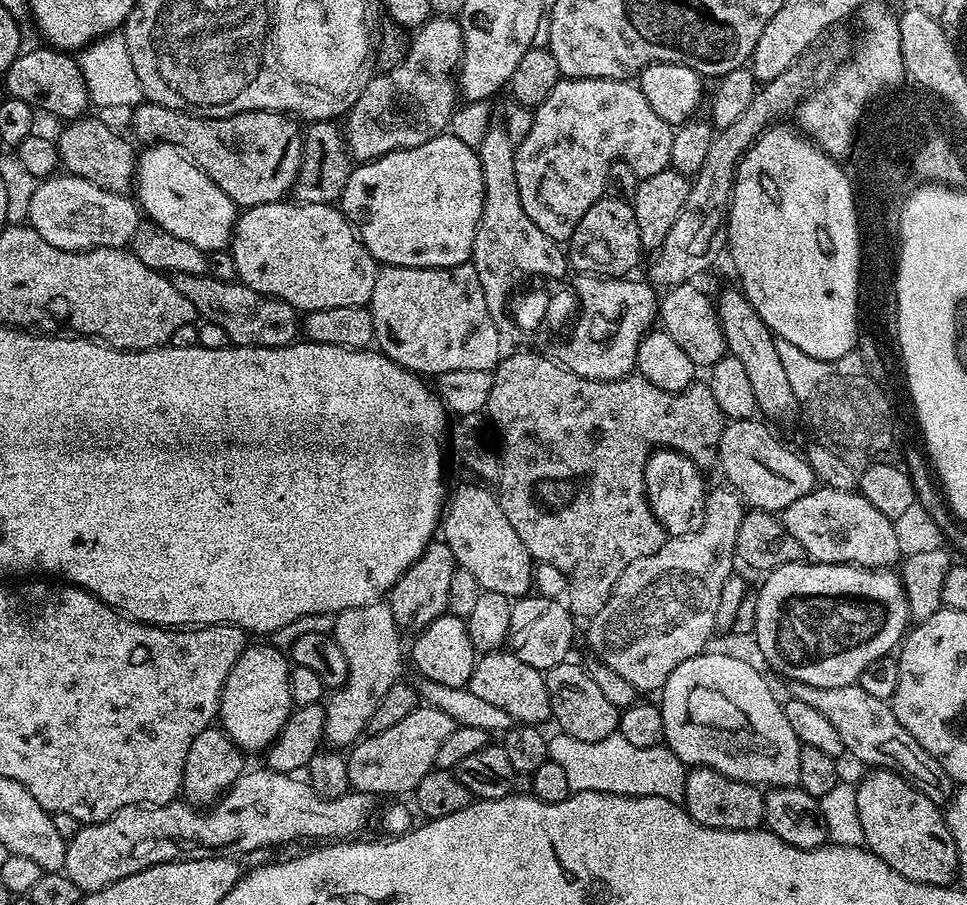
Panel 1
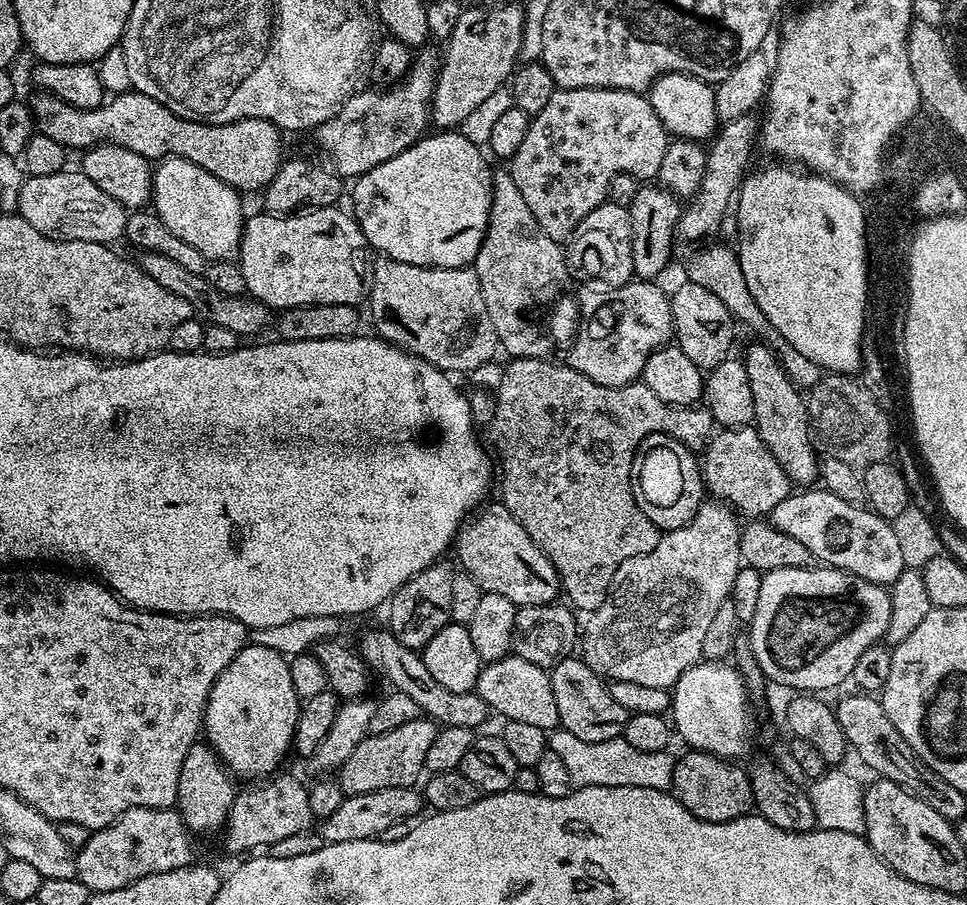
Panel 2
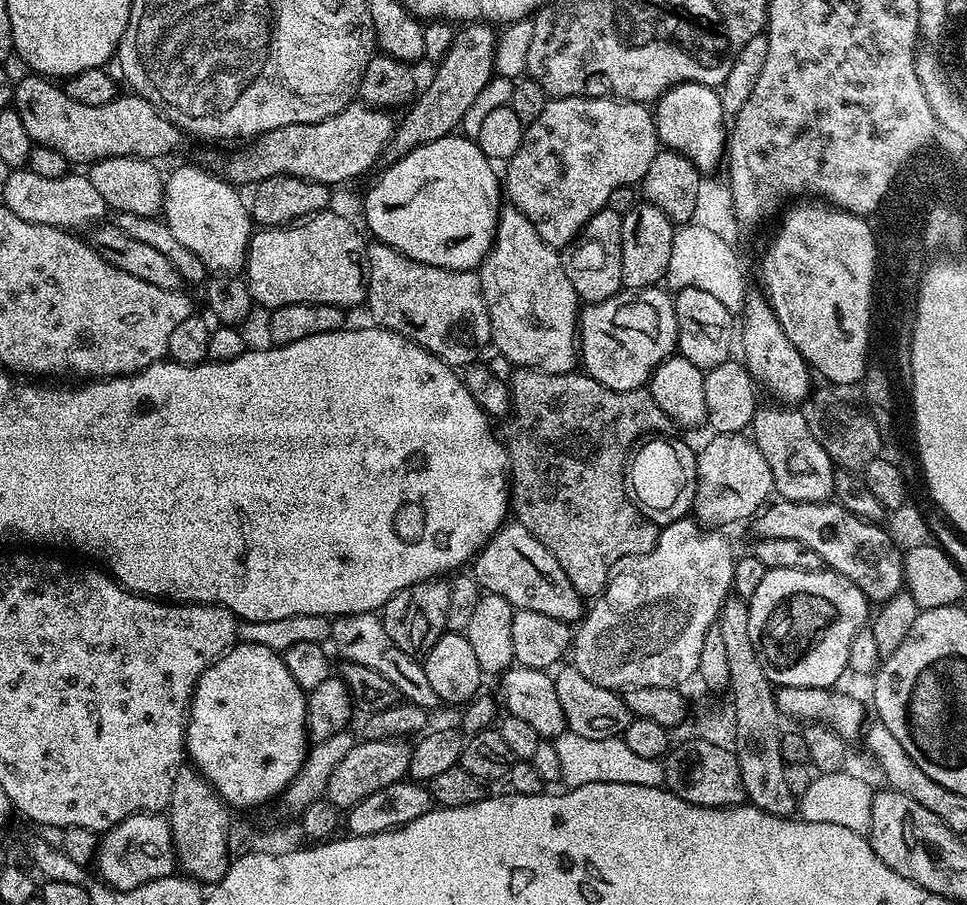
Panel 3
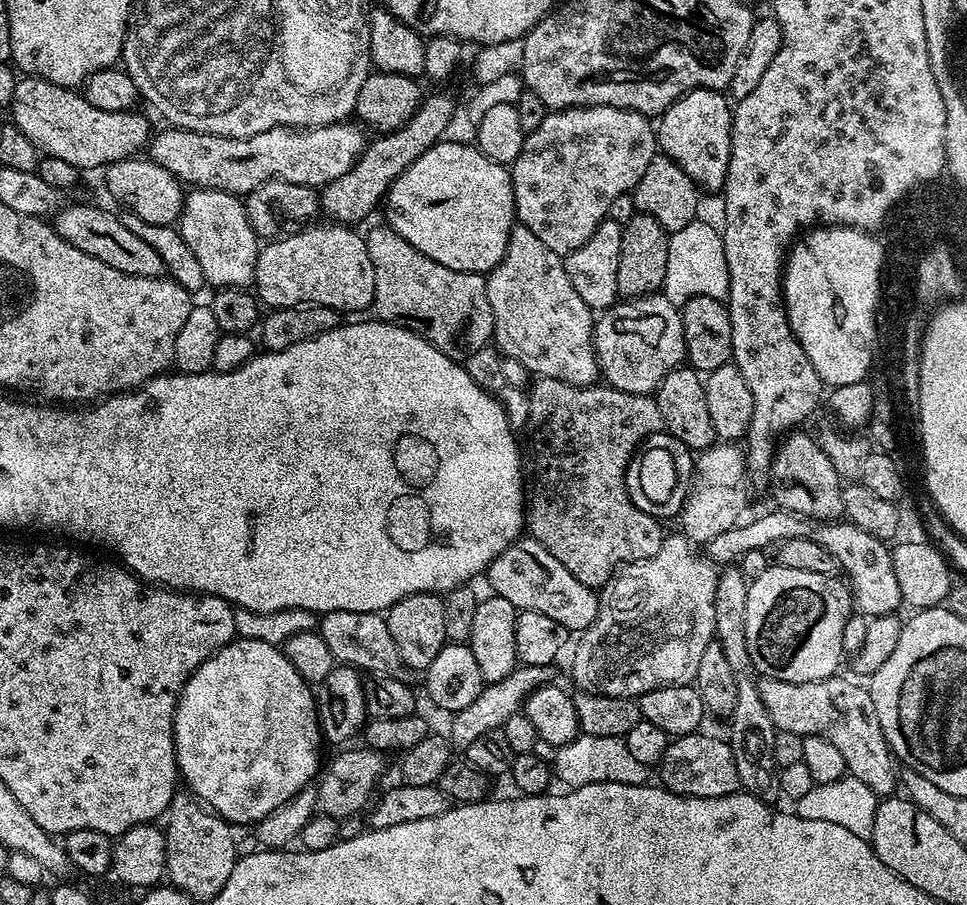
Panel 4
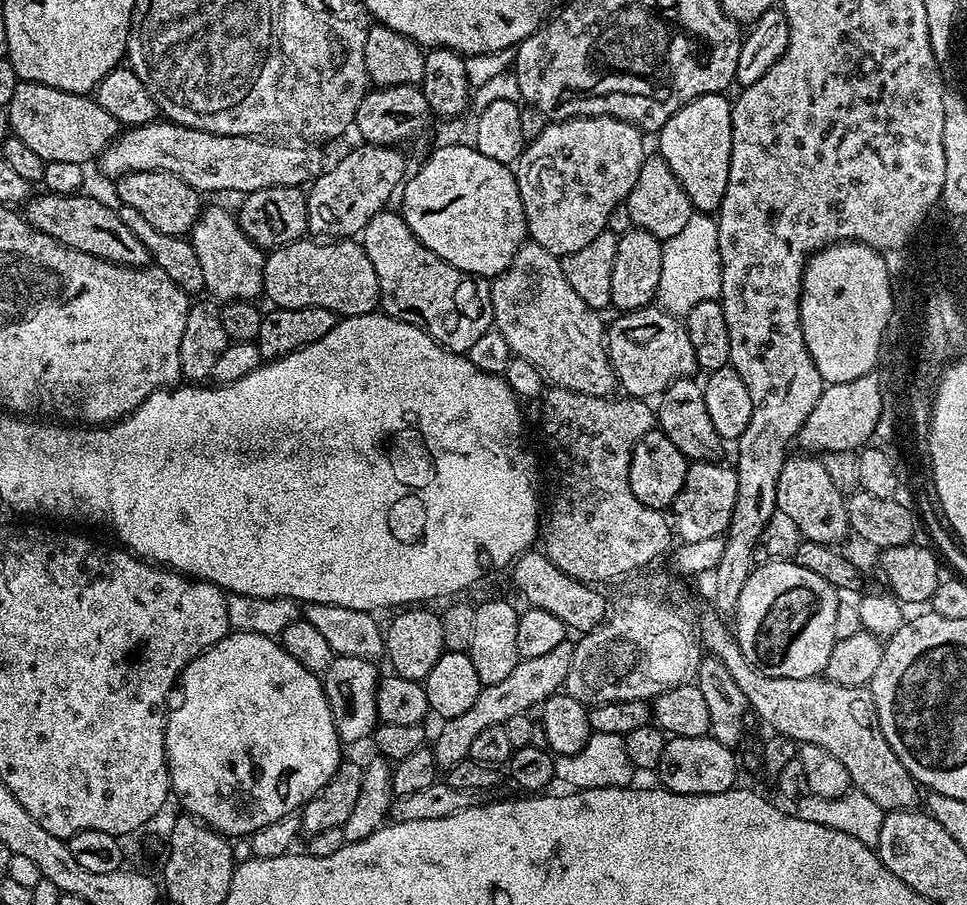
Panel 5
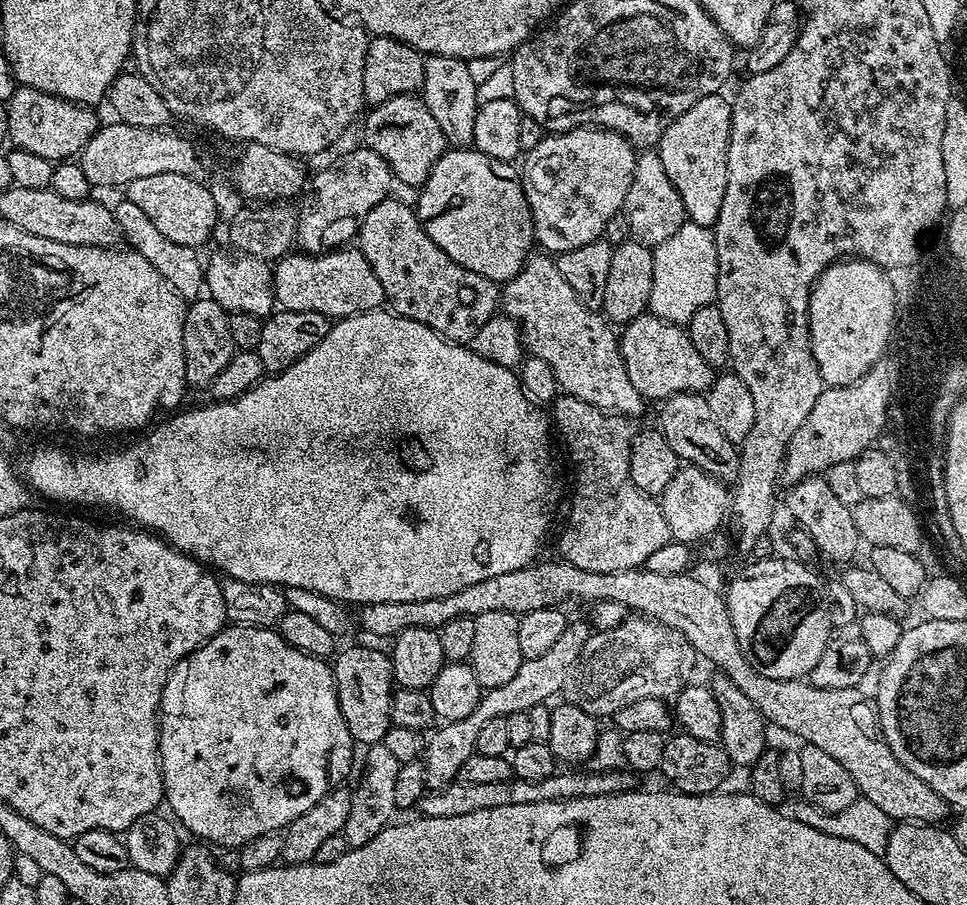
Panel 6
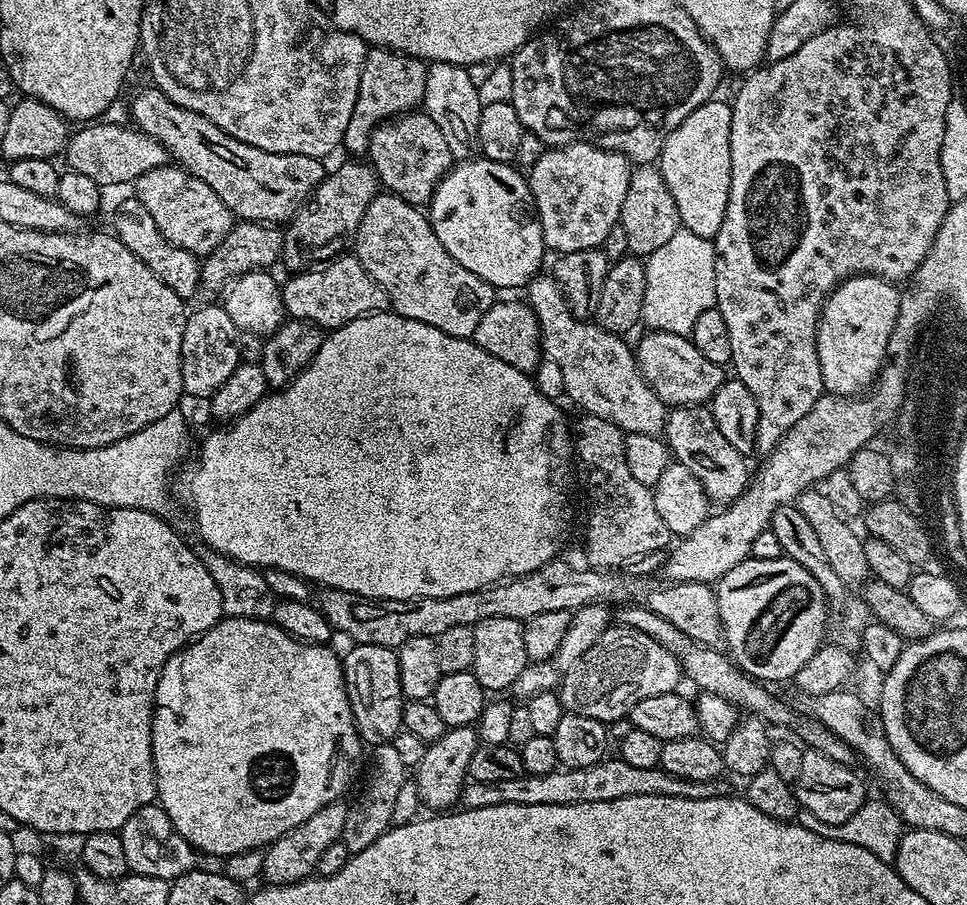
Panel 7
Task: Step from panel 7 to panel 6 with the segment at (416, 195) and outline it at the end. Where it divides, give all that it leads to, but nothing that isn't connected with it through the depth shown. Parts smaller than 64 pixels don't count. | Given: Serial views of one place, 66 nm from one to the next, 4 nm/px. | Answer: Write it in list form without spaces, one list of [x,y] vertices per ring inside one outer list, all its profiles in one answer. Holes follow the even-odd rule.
[[[416,94],[395,96],[382,104],[369,107],[367,112],[363,117],[363,147],[374,150],[378,158],[388,163],[393,177],[399,183],[401,180],[406,187],[419,189],[449,147],[446,134],[442,134],[442,126],[438,126],[434,114],[430,114],[423,99]]]

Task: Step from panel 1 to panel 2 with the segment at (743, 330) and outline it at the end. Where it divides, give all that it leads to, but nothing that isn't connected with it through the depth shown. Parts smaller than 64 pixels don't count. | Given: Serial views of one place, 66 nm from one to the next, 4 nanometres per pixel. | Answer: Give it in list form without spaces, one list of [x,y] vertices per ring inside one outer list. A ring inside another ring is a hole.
[[[750,345],[742,353],[742,359],[746,366],[746,375],[750,378],[750,390],[753,391],[753,425],[756,432],[770,450],[770,454],[774,454],[776,461],[783,464],[784,472],[793,485],[815,485],[820,474],[820,460],[818,455],[816,456],[817,449],[814,447],[814,436],[810,431],[808,406],[801,389],[797,388],[788,375],[777,353],[773,349],[771,352],[766,345]]]

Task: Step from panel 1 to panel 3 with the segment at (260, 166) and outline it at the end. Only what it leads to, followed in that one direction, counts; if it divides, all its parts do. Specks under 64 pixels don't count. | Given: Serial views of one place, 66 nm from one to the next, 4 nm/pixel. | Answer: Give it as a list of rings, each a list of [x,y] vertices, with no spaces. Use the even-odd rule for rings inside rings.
[[[27,74],[15,81],[16,94],[14,107],[26,130],[30,130],[33,145],[58,150],[68,160],[69,165],[84,164],[91,166],[106,158],[133,156],[139,160],[159,161],[159,156],[168,156],[180,144],[182,129],[172,123],[160,109],[155,108],[147,98],[139,94],[117,95],[115,100],[106,102],[106,106],[86,106],[86,102],[74,102],[70,94],[59,83],[39,74]]]

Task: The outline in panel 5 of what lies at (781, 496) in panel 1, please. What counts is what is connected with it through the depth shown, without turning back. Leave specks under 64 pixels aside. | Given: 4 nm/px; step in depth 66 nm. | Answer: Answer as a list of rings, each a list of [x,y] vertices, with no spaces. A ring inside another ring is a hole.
[[[698,460],[688,465],[680,493],[670,505],[675,535],[685,544],[702,542],[706,538],[727,533],[730,518],[734,514],[734,502],[738,498],[738,478],[735,467],[723,468],[722,465],[723,463],[710,460]]]

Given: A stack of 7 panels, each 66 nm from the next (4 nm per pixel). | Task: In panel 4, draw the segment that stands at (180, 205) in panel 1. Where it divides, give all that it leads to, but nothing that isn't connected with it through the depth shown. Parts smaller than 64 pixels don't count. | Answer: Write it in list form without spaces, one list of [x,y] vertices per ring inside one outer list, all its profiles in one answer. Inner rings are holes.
[[[209,188],[189,191],[184,198],[184,207],[180,210],[178,227],[186,246],[190,246],[190,250],[194,250],[194,254],[198,257],[205,281],[211,287],[213,284],[213,289],[248,288],[255,281],[256,257],[260,254],[261,245],[258,243],[256,231],[250,226],[250,218],[246,214],[244,200],[241,197]]]

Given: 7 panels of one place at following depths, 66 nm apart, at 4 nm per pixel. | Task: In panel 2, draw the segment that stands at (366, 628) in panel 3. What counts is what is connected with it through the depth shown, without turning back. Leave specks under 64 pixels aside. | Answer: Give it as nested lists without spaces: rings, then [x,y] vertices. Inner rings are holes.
[[[376,628],[373,632],[368,632],[361,638],[358,652],[364,662],[371,669],[377,668],[392,683],[391,687],[395,691],[414,698],[414,702],[418,702],[421,713],[427,719],[436,721],[437,725],[446,728],[450,726],[466,726],[473,730],[479,729],[479,724],[487,716],[490,716],[490,709],[486,706],[486,702],[482,702],[480,695],[474,690],[471,692],[446,690],[446,686],[441,686],[439,682],[434,682],[434,678],[430,675],[430,670],[426,670],[423,655],[417,649],[402,646],[402,642],[398,642],[398,638],[394,638],[391,631],[381,628]]]

